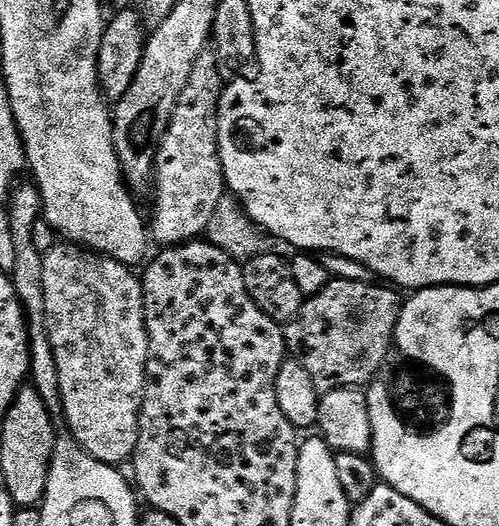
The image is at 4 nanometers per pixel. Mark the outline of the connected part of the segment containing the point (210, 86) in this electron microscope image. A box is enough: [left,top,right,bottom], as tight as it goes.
[148,47,227,246]

